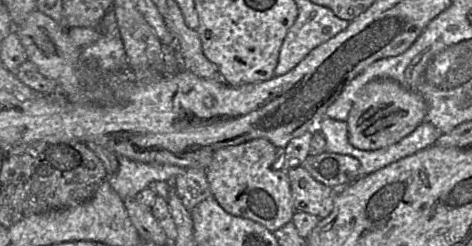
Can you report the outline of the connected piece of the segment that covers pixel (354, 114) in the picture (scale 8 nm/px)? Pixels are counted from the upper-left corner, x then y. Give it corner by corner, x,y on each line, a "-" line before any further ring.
377,78
357,94
347,118
348,140
361,150
376,150
399,142
425,121
427,106
423,98
398,82

